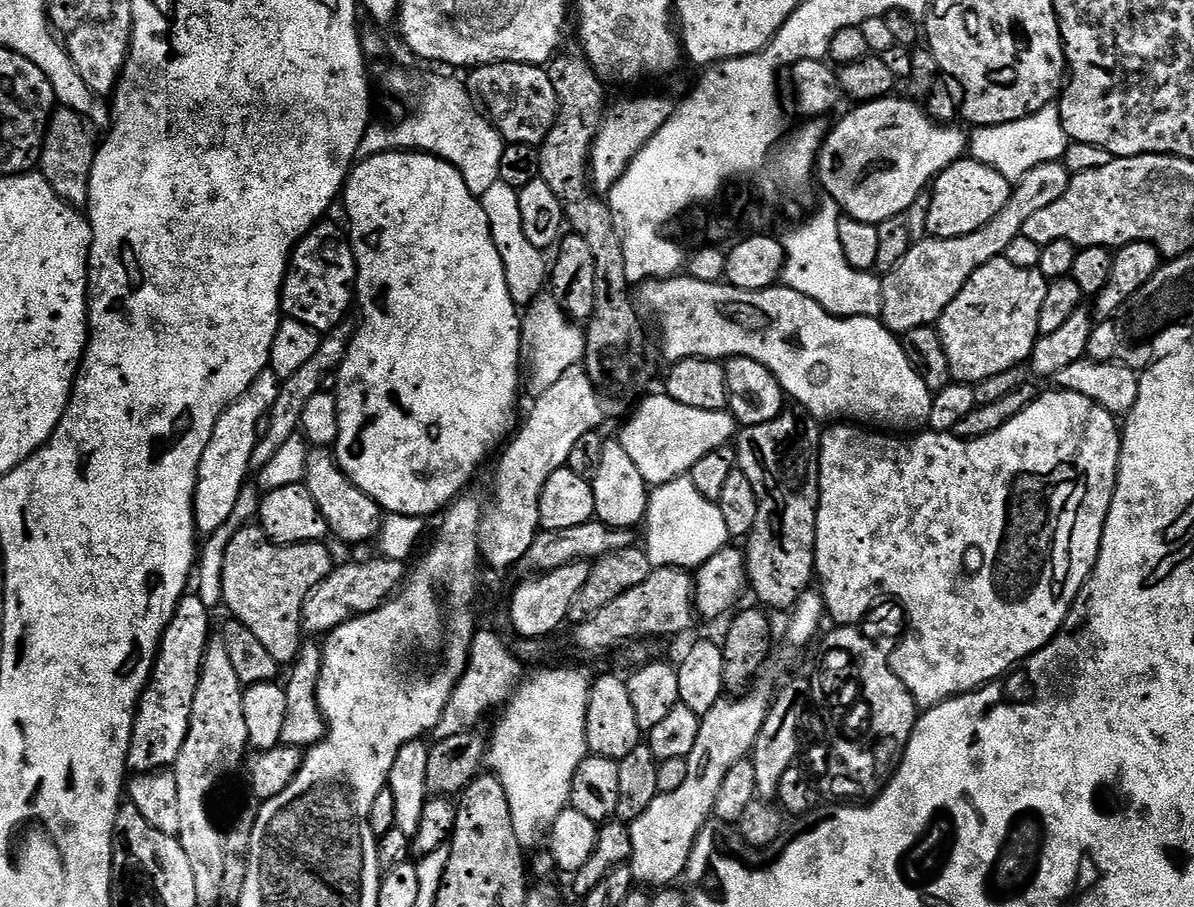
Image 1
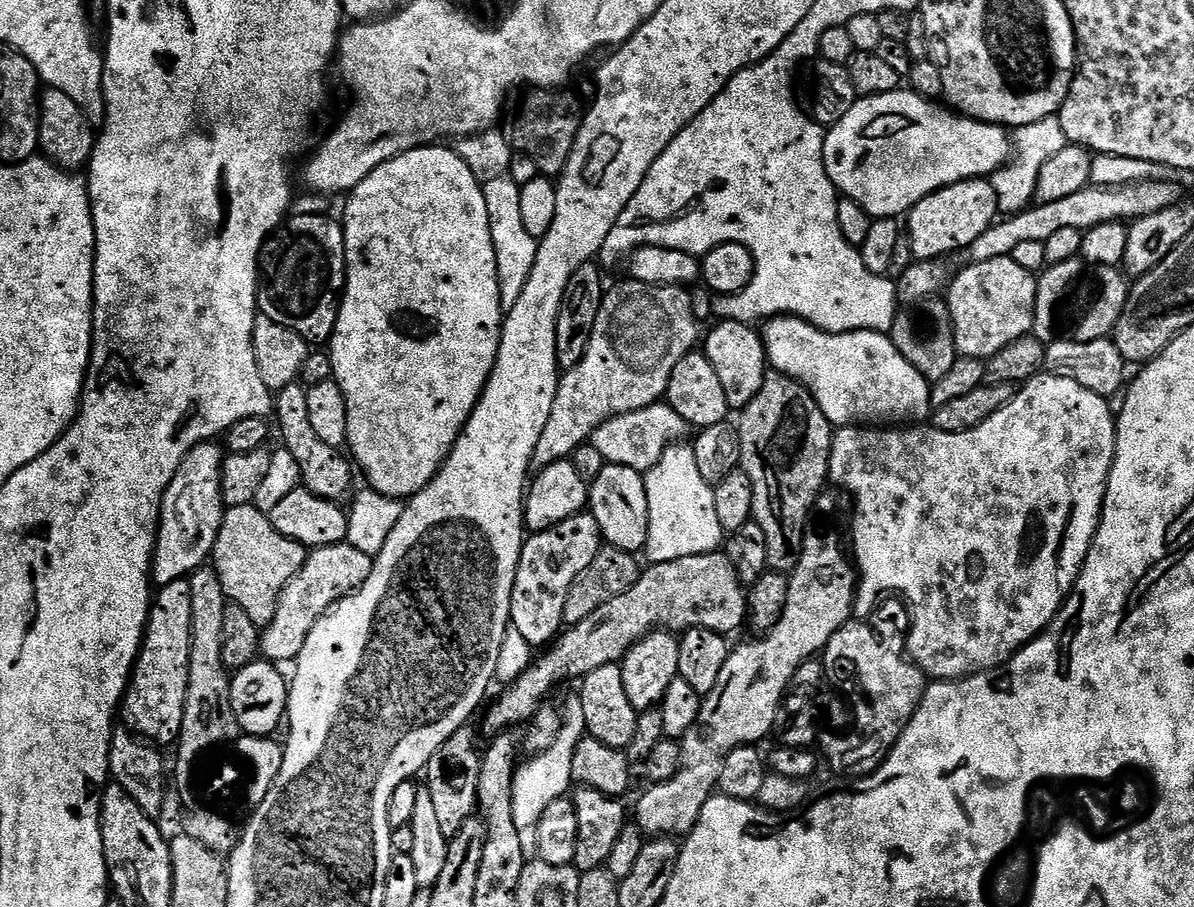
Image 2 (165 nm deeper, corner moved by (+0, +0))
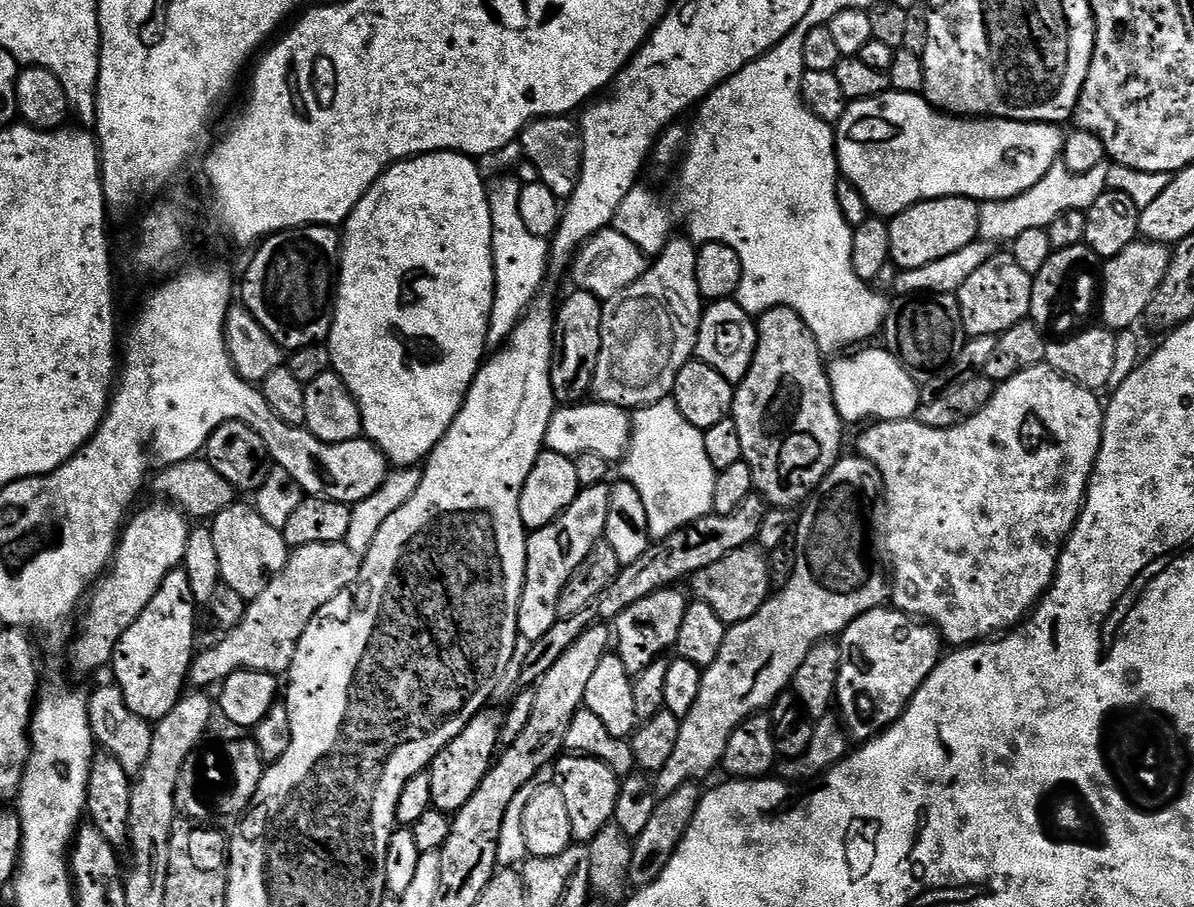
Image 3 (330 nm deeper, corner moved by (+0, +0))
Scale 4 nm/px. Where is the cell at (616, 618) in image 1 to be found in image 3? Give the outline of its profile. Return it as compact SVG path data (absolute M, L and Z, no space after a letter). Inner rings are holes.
M759 547L739 548L726 554L726 558L714 562L714 566L706 566L706 570L698 570L691 577L690 585L696 591L695 599L701 604L710 606L718 618L726 626L746 622L763 604L770 599L773 591L772 579L768 573L768 557Z

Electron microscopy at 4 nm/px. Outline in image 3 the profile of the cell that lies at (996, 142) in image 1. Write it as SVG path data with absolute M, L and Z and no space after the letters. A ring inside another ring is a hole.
M1057 162L1050 166L1050 170L1030 190L1026 190L1020 196L1012 200L986 200L980 204L980 217L978 218L979 239L989 242L1005 240L1011 242L1018 238L1018 234L1023 234L1025 230L1038 230L1048 228L1058 214L1066 214L1066 210L1086 210L1108 188L1107 163L1094 166L1094 170L1086 170L1079 176L1074 174L1063 164Z

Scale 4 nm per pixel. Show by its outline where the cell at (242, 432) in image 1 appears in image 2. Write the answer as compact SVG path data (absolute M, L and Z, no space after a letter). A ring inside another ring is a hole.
M205 442L190 450L190 454L186 454L186 458L178 466L166 490L164 501L160 503L160 527L156 529L156 550L152 554L151 574L151 579L157 585L163 586L191 576L197 568L205 567L206 561L212 555L212 547L218 538L218 530L226 511L224 500L220 496L220 470L224 467L226 452L218 445L216 442Z

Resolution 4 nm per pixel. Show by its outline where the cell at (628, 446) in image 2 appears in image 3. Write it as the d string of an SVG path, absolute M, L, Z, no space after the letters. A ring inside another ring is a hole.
M588 403L557 407L544 435L544 448L573 458L580 452L589 452L598 454L609 462L623 460L624 453L628 451L628 444L632 440L632 418L629 409L619 408L616 404Z

